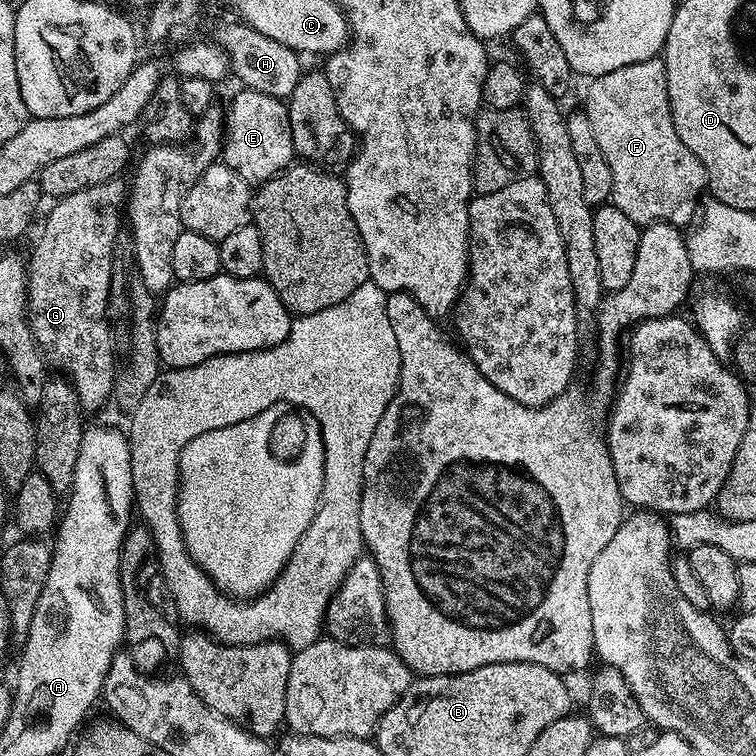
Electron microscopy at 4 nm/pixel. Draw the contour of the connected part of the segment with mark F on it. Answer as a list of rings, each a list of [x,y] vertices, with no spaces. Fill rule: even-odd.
[[[663,59],[634,62],[630,66],[622,66],[622,70],[610,70],[610,74],[595,77],[589,84],[592,85],[584,96],[582,110],[590,118],[590,127],[594,130],[594,138],[598,138],[598,147],[602,149],[602,154],[606,154],[610,174],[614,174],[611,203],[622,210],[626,218],[641,226],[658,222],[677,226],[691,225],[698,216],[700,195],[705,195],[708,187],[708,175],[702,162],[694,158],[690,146],[678,138],[670,110]]]

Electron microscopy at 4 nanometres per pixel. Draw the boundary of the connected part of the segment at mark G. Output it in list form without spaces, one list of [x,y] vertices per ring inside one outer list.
[[[117,178],[114,180],[106,180],[101,184],[95,184],[89,188],[78,190],[69,196],[61,196],[55,201],[56,204],[48,212],[48,217],[44,220],[44,229],[40,232],[40,237],[36,240],[36,245],[32,248],[32,257],[27,257],[26,263],[28,265],[28,325],[34,334],[36,344],[43,352],[45,361],[53,369],[57,368],[57,373],[63,374],[68,383],[72,385],[72,389],[78,394],[80,399],[80,407],[85,413],[91,414],[96,412],[104,403],[109,403],[112,387],[116,381],[116,374],[118,371],[118,360],[116,364],[116,350],[112,346],[112,328],[110,317],[108,315],[108,297],[112,294],[112,273],[114,265],[112,265],[112,247],[116,244],[116,235],[120,232],[120,218],[122,222],[122,209],[126,204],[126,184],[123,179]]]

